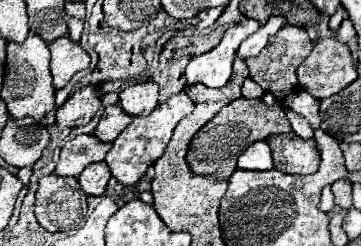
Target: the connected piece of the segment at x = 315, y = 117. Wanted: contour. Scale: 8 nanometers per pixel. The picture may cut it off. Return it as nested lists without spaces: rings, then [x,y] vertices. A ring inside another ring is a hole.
[[[295,89],[289,97],[285,97],[285,105],[291,111],[303,115],[313,129],[319,127],[319,101],[309,93],[305,93],[303,89]]]

